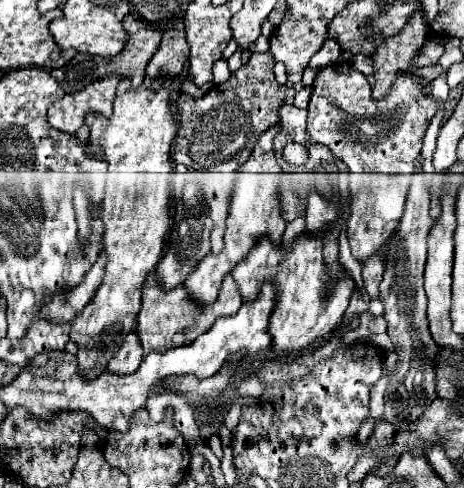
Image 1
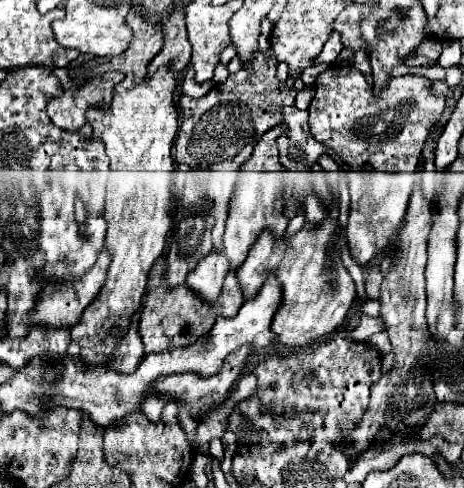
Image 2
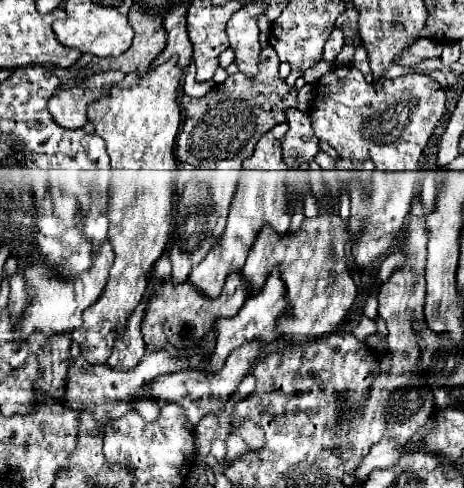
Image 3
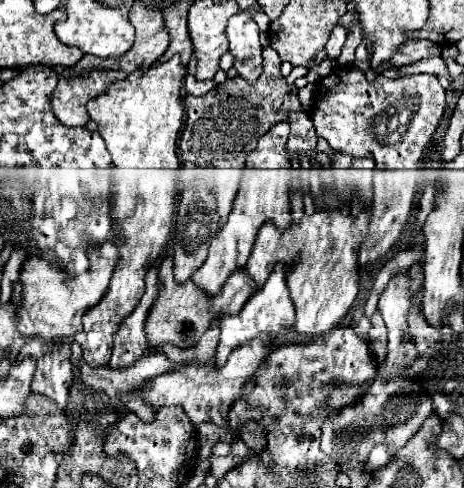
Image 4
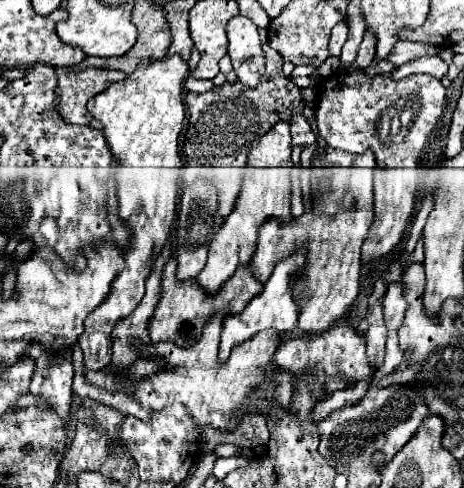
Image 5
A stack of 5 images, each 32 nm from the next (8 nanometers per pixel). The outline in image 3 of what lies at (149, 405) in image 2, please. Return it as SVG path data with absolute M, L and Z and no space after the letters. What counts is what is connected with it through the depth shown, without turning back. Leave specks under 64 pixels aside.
M132 396L132 410L136 410L146 422L154 422L160 412L160 404L152 404L144 396Z

